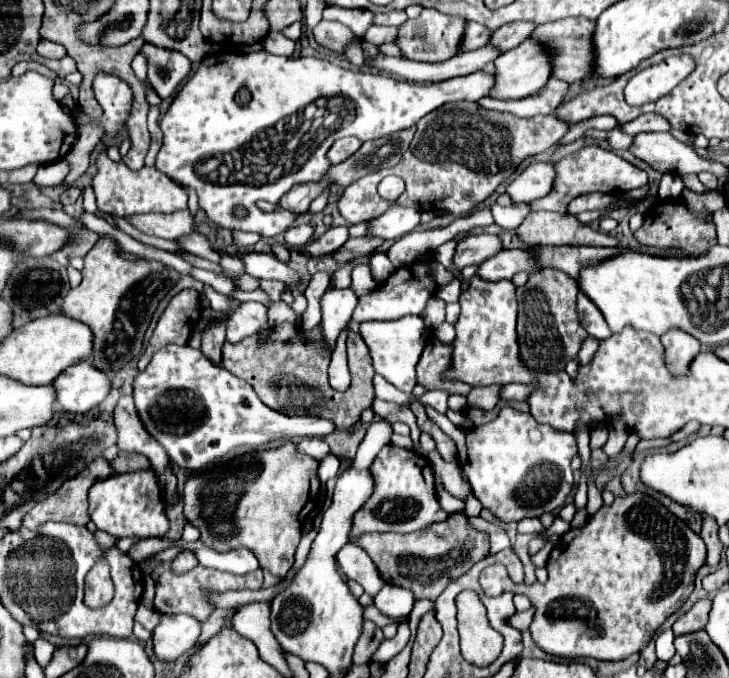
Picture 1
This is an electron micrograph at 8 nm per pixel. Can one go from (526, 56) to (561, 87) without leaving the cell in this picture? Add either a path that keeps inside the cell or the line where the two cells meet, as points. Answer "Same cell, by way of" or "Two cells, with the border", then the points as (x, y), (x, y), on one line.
Two cells, with the border (490, 97), (498, 98), (499, 100), (527, 98), (527, 96), (540, 92), (552, 77)

